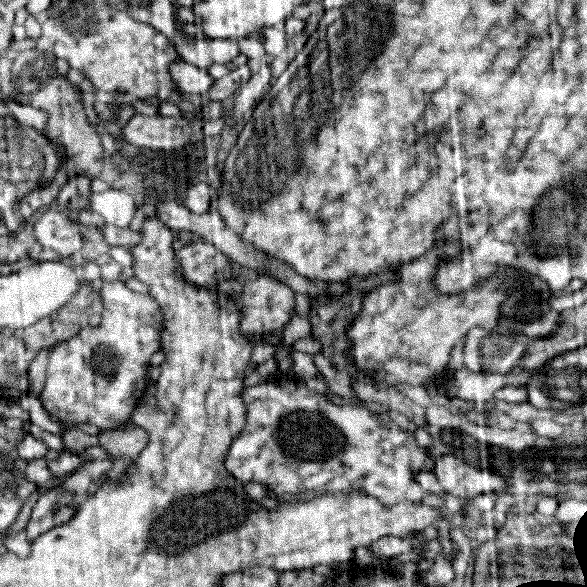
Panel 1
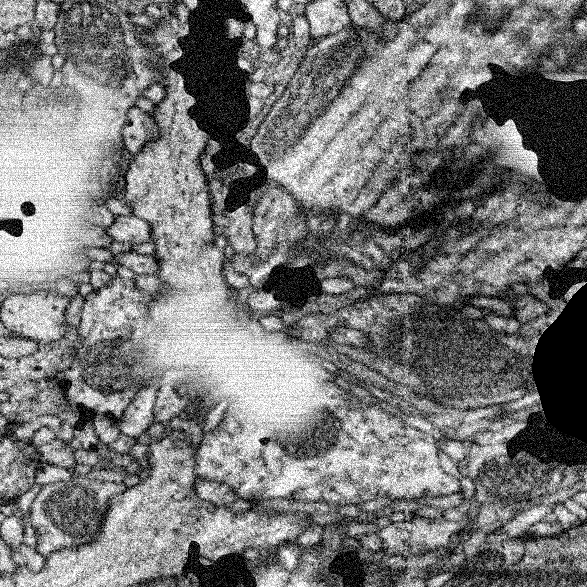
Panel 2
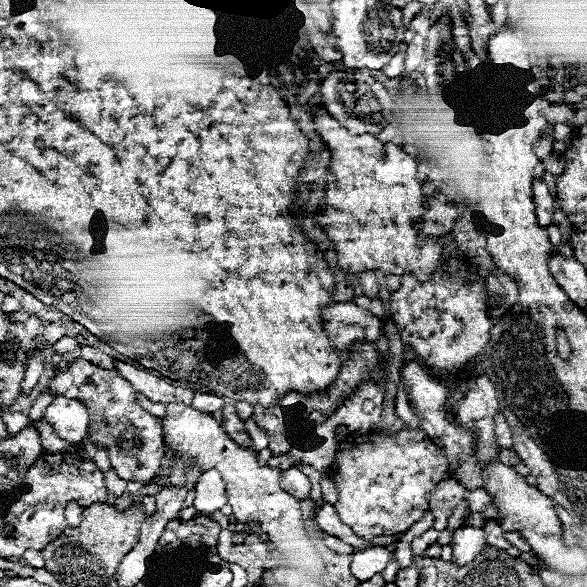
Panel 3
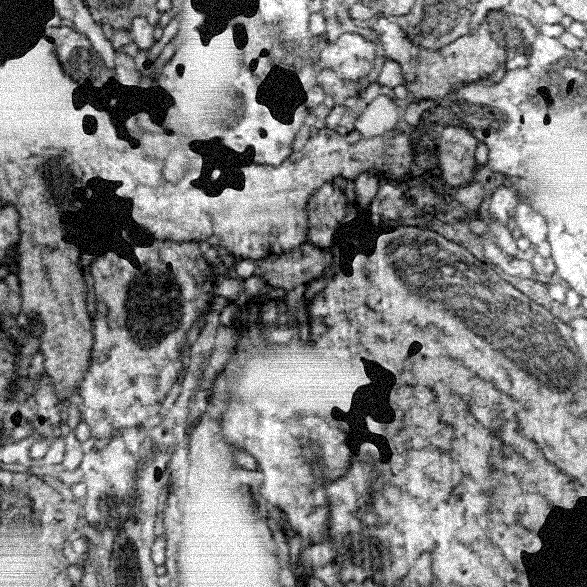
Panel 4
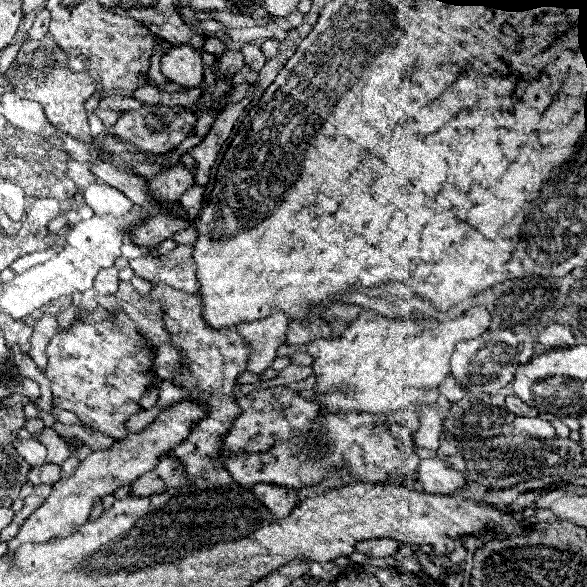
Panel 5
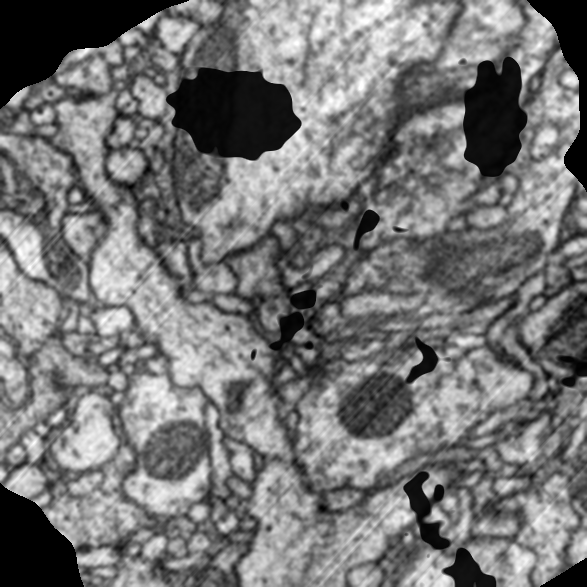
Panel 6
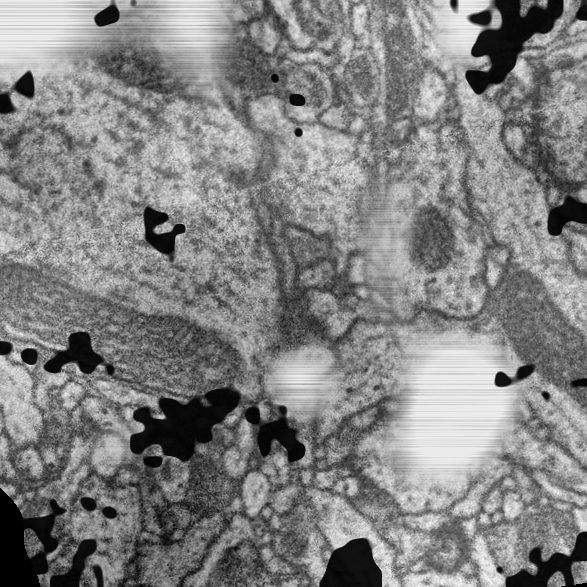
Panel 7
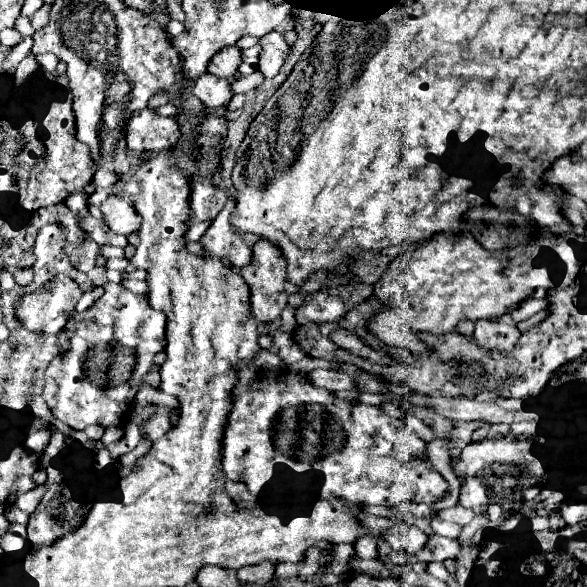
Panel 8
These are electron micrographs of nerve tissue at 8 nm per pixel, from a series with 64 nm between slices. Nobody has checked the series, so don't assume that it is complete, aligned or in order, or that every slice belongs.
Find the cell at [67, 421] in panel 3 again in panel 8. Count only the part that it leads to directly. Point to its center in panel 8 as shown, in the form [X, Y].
[214, 91]

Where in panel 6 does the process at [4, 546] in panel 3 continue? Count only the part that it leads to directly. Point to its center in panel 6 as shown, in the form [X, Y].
[20, 186]

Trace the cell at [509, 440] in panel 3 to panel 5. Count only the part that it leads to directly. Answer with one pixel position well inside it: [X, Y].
[148, 484]

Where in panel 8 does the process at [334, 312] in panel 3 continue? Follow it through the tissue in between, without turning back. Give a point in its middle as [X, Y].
[266, 275]

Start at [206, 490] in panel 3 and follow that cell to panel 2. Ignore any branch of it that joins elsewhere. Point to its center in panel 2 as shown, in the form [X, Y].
[127, 229]

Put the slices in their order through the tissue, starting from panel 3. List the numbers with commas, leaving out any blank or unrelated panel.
3, 5, 7, 1, 4, 8, 6, 2

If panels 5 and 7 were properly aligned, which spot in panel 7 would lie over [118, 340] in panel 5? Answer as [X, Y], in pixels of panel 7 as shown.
[384, 451]

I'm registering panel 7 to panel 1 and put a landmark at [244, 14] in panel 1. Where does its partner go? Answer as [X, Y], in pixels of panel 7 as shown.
[36, 413]

